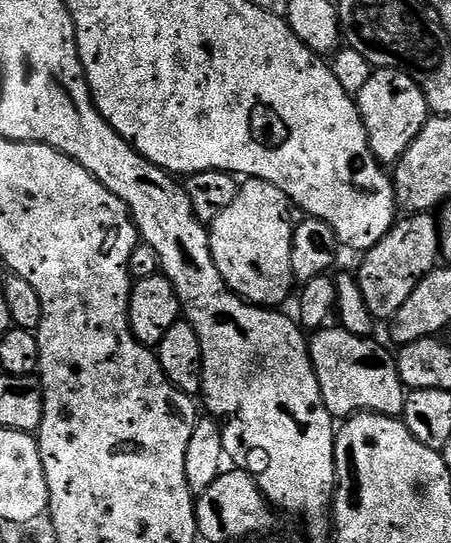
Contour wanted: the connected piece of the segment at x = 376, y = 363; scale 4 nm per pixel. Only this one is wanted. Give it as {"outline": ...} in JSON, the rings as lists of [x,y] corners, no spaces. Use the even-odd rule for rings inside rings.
{"outline":[[[322,327],[312,334],[309,341],[309,358],[315,379],[319,379],[323,403],[333,418],[348,419],[357,413],[382,413],[388,417],[400,418],[404,414],[407,390],[397,370],[396,356],[392,352],[389,354],[377,339],[351,335],[351,331],[340,327]]]}

